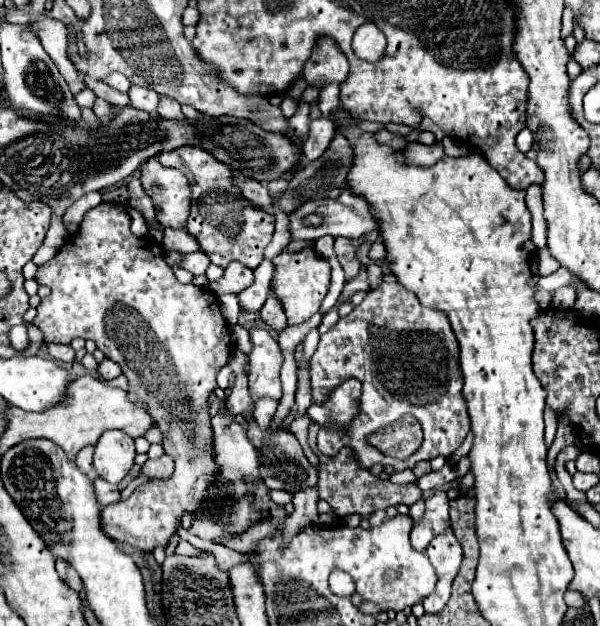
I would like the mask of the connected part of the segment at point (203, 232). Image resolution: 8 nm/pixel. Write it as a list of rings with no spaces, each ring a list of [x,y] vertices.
[[[184,146],[170,152],[160,152],[158,160],[164,166],[174,166],[186,174],[192,188],[192,212],[186,230],[196,236],[200,248],[208,254],[212,264],[226,268],[228,262],[238,260],[254,270],[264,260],[264,250],[272,240],[274,218],[262,210],[256,210],[248,200],[244,200],[238,188],[232,184],[230,168],[220,164],[220,160],[202,148]]]

